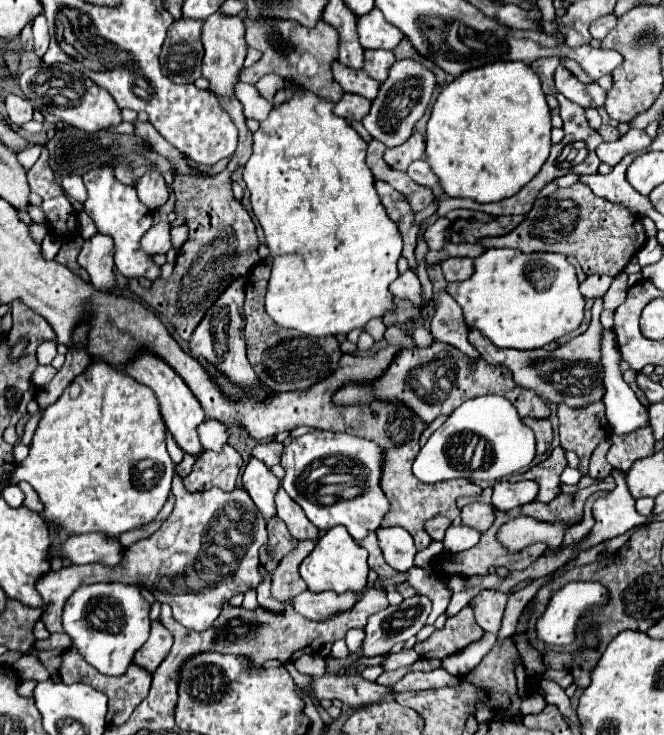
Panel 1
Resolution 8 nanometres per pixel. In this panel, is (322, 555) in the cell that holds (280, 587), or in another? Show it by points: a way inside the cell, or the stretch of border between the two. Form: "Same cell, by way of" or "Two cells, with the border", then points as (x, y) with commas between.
Two cells, with the border (308, 589), (305, 581), (301, 578), (299, 568), (303, 560), (315, 549), (316, 543)

